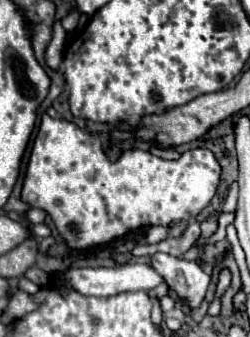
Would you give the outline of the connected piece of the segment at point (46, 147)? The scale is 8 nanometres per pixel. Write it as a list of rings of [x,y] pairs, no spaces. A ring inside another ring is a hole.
[[[41,117],[41,127],[35,137],[29,165],[23,179],[21,201],[31,207],[43,209],[53,221],[61,237],[73,249],[87,249],[109,243],[115,237],[123,237],[127,231],[147,225],[169,225],[177,219],[191,219],[213,199],[219,185],[221,167],[211,151],[187,151],[177,161],[155,157],[141,149],[123,151],[119,161],[111,163],[101,149],[95,133],[81,131],[75,123],[63,119]]]

